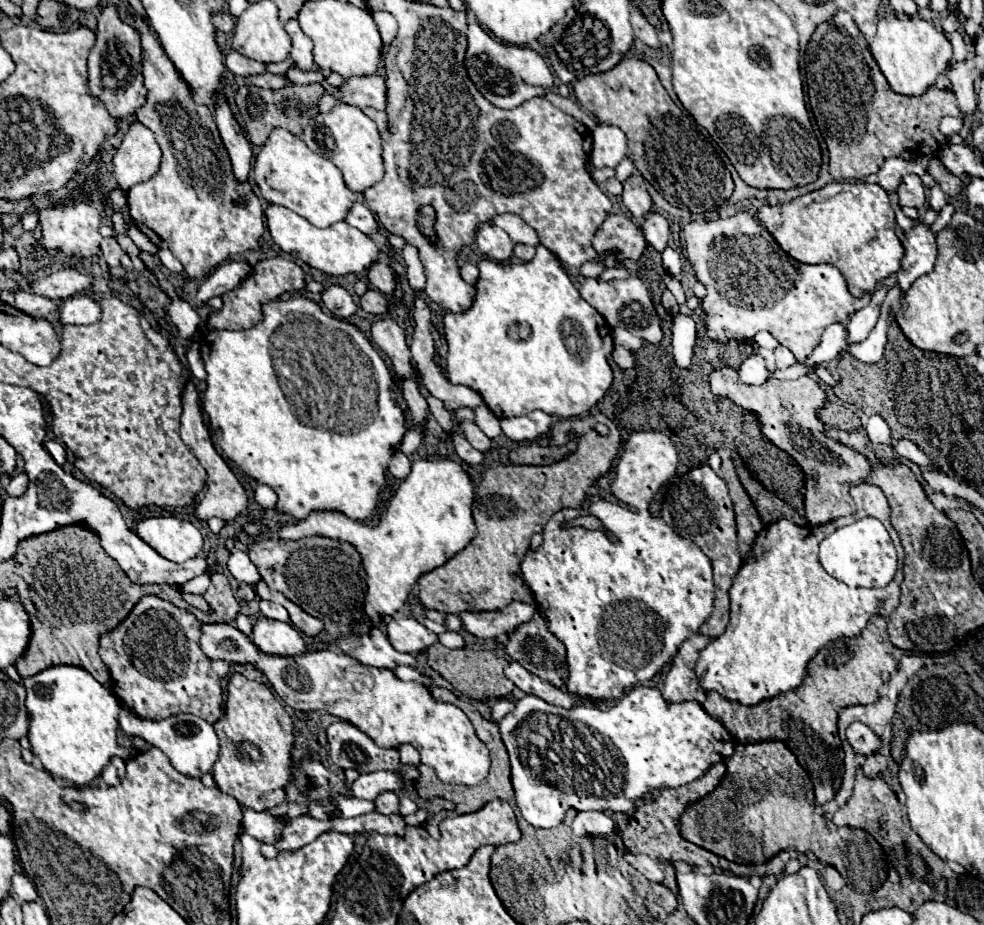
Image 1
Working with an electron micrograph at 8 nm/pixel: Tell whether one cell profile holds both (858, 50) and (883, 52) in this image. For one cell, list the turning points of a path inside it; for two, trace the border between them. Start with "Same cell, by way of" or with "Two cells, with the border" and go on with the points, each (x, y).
Two cells, with the border (869, 43), (870, 52), (876, 64), (880, 67), (880, 72), (888, 81), (888, 86), (896, 94), (917, 96)

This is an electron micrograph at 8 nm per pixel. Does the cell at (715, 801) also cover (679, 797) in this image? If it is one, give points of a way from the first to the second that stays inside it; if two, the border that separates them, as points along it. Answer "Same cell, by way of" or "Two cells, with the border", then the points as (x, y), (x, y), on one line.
Two cells, with the border (724, 858), (686, 840), (682, 836), (678, 818), (685, 814), (689, 805), (697, 803), (698, 800), (701, 800), (721, 785), (721, 781), (725, 776)

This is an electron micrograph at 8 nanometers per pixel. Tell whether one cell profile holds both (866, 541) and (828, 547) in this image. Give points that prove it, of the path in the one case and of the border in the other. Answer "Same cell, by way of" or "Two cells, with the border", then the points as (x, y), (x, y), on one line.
Same cell, by way of (847, 544)

